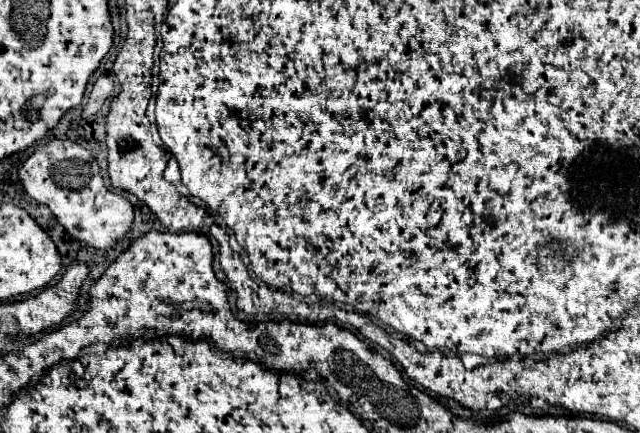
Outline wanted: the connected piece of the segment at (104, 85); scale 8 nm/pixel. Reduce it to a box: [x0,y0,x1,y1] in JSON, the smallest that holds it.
[82,75,114,119]

